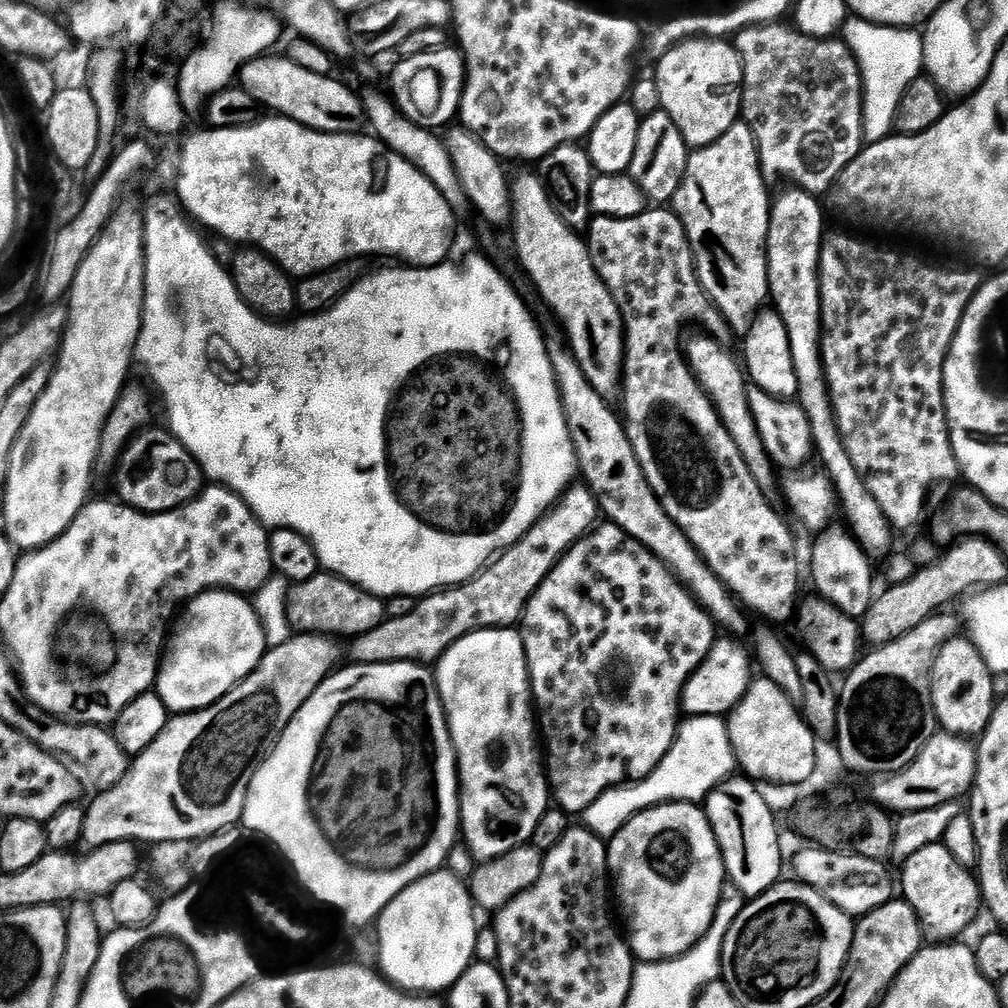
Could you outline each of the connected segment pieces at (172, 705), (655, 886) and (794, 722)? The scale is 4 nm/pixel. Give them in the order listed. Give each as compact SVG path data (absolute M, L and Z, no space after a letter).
M203 592L183 605L171 629L160 670L156 673L154 691L172 714L208 708L243 682L260 665L265 651L259 616L241 593Z
M668 803L659 804L656 807L647 808L631 817L616 836L607 841L608 846L608 870L611 883L614 885L614 900L620 903L620 912L624 915L624 924L628 927L626 939L633 957L637 961L657 964L659 960L673 960L675 956L683 956L690 951L697 942L707 934L712 919L716 916L716 907L720 905L720 895L726 891L726 873L724 871L724 859L720 853L720 847L716 841L714 830L710 826L708 816L703 807L695 803Z
M753 679L726 721L735 763L747 779L765 784L799 784L813 773L816 736L805 724L793 697L774 682Z

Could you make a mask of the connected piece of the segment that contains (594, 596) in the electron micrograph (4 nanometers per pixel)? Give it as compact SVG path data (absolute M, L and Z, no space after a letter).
M611 522L602 524L593 527L587 535L581 537L580 541L558 561L554 570L546 574L542 586L534 590L530 602L524 608L524 615L521 616L518 625L526 650L528 677L532 683L532 699L535 711L538 713L538 728L542 733L542 748L546 753L550 796L566 811L577 812L577 814L585 813L587 808L609 789L619 789L629 782L642 781L658 767L663 756L675 742L678 721L682 716L682 697L686 682L696 673L700 663L708 657L708 651L718 639L717 625L688 589L676 579L671 568L618 525Z

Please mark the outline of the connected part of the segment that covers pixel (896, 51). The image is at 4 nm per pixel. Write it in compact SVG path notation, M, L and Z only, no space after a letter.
M852 16L844 21L840 36L856 56L864 84L863 136L867 145L891 135L900 102L911 84L924 72L924 38L916 28L892 28Z

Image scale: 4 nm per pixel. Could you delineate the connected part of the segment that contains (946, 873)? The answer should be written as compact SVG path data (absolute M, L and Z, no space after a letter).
M943 843L926 845L903 861L902 868L904 877L898 880L898 884L904 887L903 899L912 907L914 914L918 914L925 941L952 942L963 937L960 935L971 926L976 911L982 908L977 877L973 873L971 876L968 873L971 871L956 861Z

